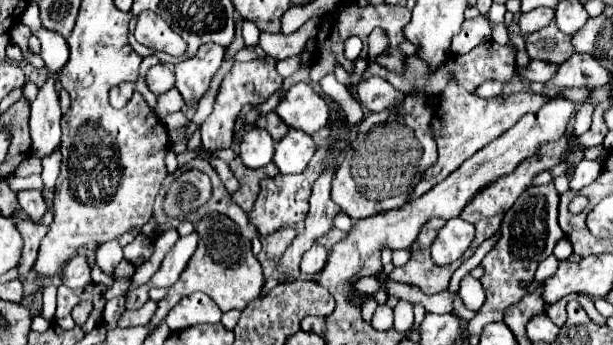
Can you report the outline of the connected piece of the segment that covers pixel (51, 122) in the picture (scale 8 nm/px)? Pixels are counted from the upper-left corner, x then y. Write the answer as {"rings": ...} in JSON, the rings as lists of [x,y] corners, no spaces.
{"rings":[[[54,78],[40,88],[38,98],[32,102],[30,112],[30,138],[32,138],[32,156],[44,158],[50,156],[60,144],[60,104],[58,92],[54,88]]]}

